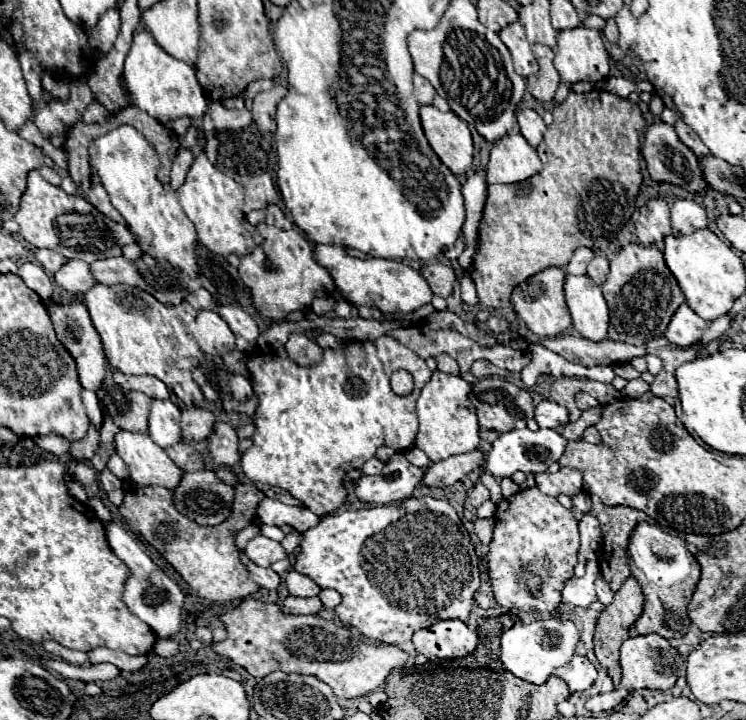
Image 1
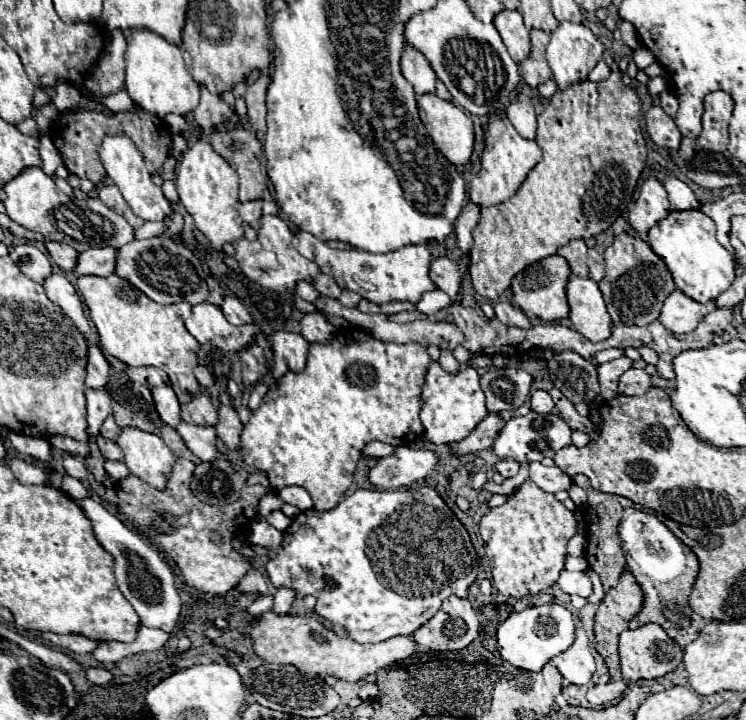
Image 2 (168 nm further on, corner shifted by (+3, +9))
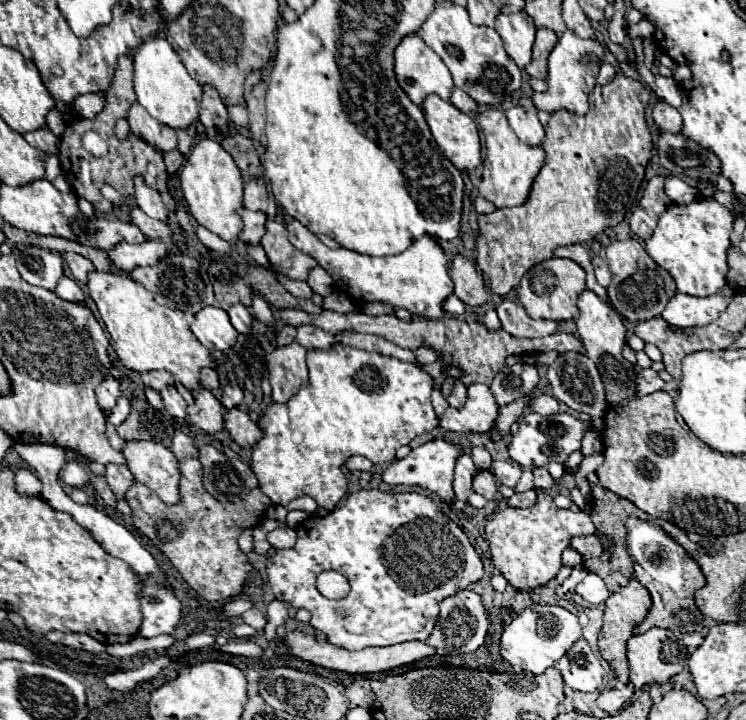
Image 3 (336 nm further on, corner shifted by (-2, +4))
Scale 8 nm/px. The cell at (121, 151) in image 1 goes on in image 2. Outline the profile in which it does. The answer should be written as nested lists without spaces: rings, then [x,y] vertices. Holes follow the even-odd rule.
[[[120,134],[120,136],[106,136],[102,146],[100,146],[100,158],[104,162],[104,168],[108,172],[108,178],[118,186],[118,190],[122,192],[124,200],[130,204],[130,208],[134,210],[134,214],[142,216],[144,220],[164,220],[168,214],[172,214],[178,206],[176,204],[170,204],[160,186],[156,186],[146,170],[146,164],[144,164],[144,158],[142,154],[136,150],[134,142],[126,136],[126,134]]]

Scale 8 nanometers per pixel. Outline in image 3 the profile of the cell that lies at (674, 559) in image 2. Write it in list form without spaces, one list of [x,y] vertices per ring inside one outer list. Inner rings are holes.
[[[629,517],[625,521],[627,527],[627,553],[635,563],[635,577],[639,583],[647,587],[651,593],[653,605],[641,625],[633,629],[635,635],[649,631],[651,627],[669,629],[673,633],[693,633],[703,629],[703,615],[697,609],[693,595],[697,589],[705,585],[705,577],[701,567],[687,555],[687,551],[667,535],[657,523],[641,521],[637,517]]]

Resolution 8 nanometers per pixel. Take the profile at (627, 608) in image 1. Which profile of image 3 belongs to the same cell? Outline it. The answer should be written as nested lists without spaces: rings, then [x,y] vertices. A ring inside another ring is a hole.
[[[631,579],[629,585],[619,591],[613,593],[607,601],[605,601],[605,619],[603,619],[603,629],[599,633],[599,653],[603,659],[607,659],[607,663],[611,665],[611,669],[617,673],[617,679],[621,683],[629,683],[629,671],[627,671],[627,655],[625,655],[625,643],[627,639],[633,635],[633,627],[639,625],[647,611],[651,607],[651,597],[649,591],[637,581]]]

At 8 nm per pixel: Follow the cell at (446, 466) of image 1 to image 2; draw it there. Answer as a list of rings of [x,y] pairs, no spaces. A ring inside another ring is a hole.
[[[490,412],[464,440],[460,440],[458,444],[454,444],[452,448],[458,452],[458,454],[478,454],[482,450],[488,450],[492,448],[496,436],[500,434],[500,428],[504,426],[504,420],[500,414],[494,414]]]

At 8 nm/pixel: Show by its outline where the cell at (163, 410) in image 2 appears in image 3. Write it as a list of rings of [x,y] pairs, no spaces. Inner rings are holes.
[[[165,387],[163,391],[161,391],[161,397],[163,397],[163,405],[165,405],[165,409],[167,409],[167,413],[171,415],[171,417],[175,417],[175,419],[185,419],[185,409],[187,409],[187,403],[185,403],[185,399],[177,393],[177,389],[175,387]]]

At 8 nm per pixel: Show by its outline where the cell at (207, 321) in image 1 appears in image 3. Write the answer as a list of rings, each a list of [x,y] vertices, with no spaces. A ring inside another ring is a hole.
[[[205,307],[197,313],[191,331],[207,349],[225,351],[237,343],[239,333],[233,329],[229,315],[219,307]]]

